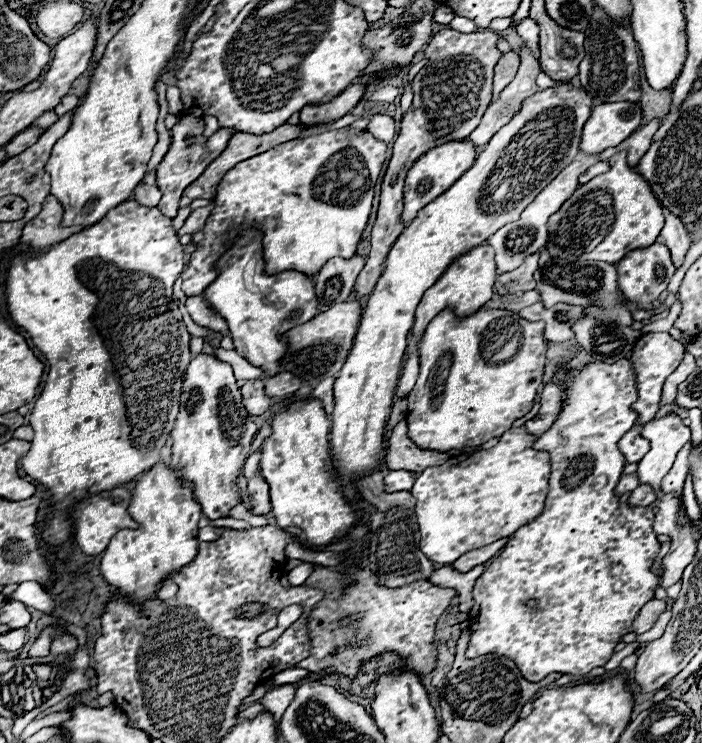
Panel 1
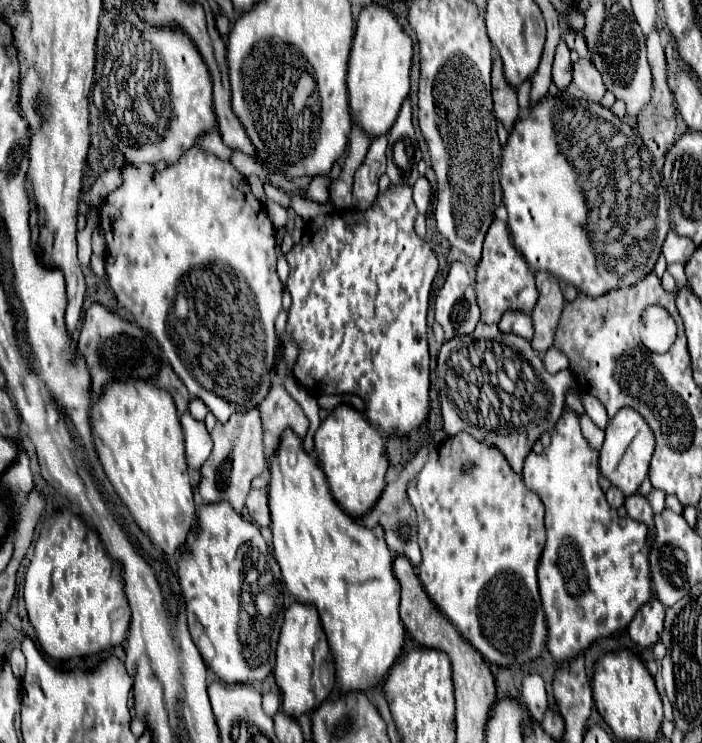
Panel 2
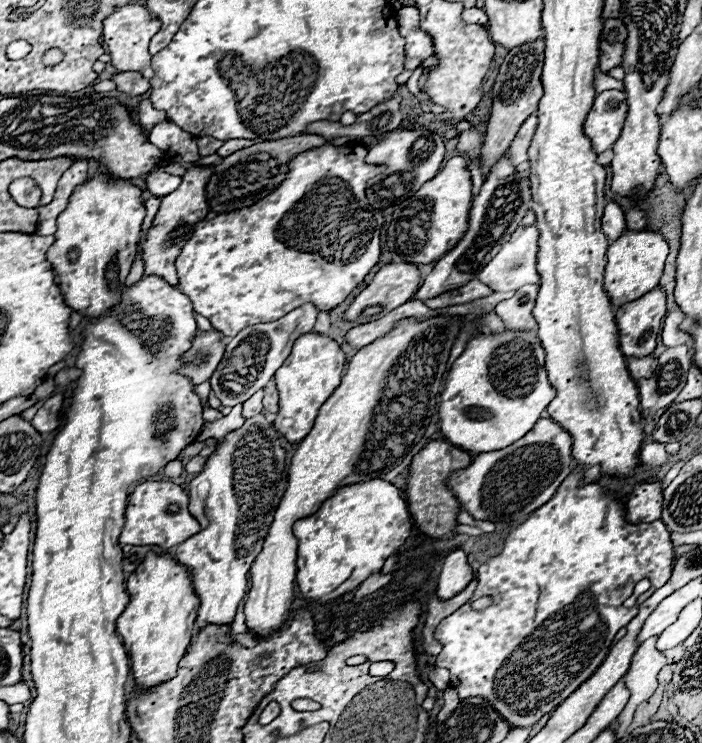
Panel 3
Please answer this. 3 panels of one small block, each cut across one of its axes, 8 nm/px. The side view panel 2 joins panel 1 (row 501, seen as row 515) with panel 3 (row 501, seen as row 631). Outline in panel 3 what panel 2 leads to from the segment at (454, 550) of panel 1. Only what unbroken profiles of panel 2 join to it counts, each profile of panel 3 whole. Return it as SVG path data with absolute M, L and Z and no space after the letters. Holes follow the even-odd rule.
M540 418L534 428L504 450L478 454L468 468L448 476L446 486L474 520L524 522L532 510L548 502L560 482L570 474L572 438L550 418Z

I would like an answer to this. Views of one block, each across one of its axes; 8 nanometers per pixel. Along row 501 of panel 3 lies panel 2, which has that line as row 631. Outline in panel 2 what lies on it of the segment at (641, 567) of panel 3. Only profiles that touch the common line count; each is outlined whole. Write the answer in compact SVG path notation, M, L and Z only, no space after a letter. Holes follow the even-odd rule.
M564 410L558 424L552 430L552 442L542 454L530 452L524 462L524 484L540 496L546 506L546 534L548 542L538 564L538 586L546 612L548 624L548 650L556 662L564 662L582 650L586 650L594 640L610 636L630 624L634 614L642 604L652 599L650 590L650 568L648 568L648 528L644 524L622 518L612 512L606 496L598 484L600 476L600 454L592 450L580 430L580 416L572 410Z

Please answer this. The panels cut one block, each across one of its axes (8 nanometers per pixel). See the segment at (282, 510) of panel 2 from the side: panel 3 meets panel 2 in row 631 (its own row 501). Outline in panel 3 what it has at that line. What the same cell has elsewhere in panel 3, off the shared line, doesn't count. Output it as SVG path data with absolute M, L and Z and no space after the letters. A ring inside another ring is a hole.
M376 478L338 488L316 514L294 524L294 536L298 538L296 582L300 592L310 600L326 602L354 590L368 574L382 570L386 558L406 542L410 530L406 502L394 484Z

